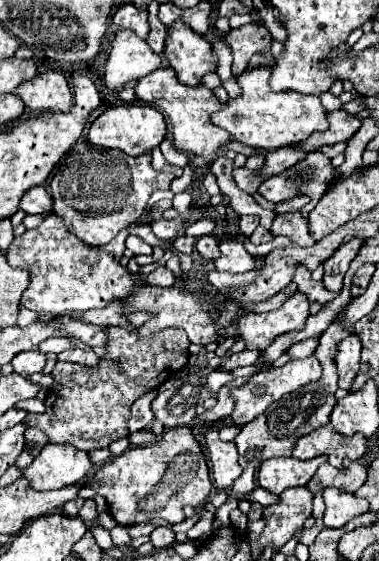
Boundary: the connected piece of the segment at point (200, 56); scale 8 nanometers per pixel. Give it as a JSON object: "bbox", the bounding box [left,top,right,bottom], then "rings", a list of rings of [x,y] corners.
{"bbox":[165,21,217,87],"rings":[[[177,21],[177,25],[169,29],[165,57],[177,79],[189,87],[197,87],[205,73],[217,69],[217,55],[213,53],[211,43],[193,33],[183,21]]]}

